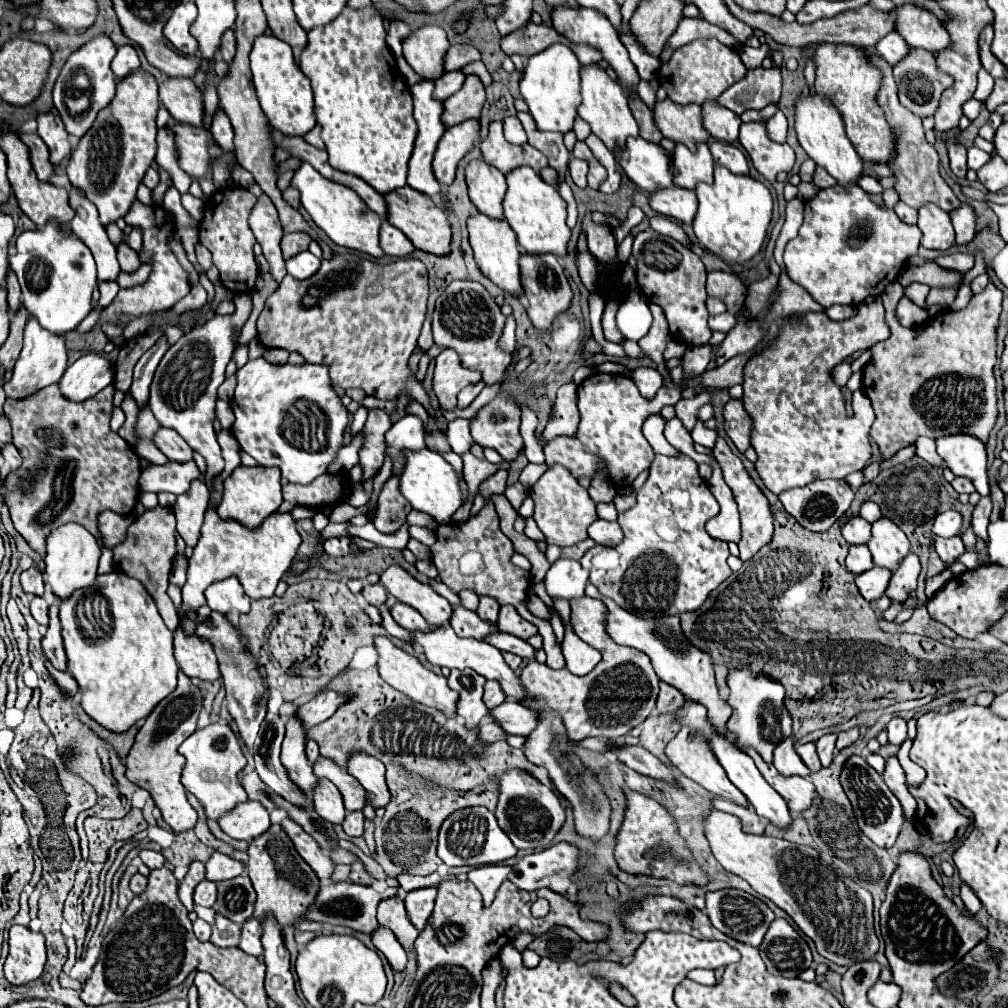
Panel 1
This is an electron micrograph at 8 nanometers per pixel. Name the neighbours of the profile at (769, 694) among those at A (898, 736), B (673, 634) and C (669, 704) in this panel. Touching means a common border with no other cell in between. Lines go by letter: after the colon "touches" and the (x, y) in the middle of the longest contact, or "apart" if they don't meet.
A: apart
B: touches (728, 722)
C: apart

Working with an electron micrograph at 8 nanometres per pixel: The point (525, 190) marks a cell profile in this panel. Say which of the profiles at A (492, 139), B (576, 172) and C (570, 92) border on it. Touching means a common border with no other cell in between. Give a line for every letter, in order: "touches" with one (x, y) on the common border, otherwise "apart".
A: touches (523, 165)
B: apart
C: apart

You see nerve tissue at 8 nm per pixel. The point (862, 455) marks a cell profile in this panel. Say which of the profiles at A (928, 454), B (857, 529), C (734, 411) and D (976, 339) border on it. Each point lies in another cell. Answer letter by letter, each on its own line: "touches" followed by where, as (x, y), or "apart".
A: apart
B: apart
C: touches (749, 420)
D: touches (885, 322)

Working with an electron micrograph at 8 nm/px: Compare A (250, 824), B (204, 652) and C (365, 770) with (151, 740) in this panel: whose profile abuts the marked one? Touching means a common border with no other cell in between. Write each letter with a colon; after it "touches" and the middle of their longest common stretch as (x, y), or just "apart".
A: apart
B: touches (186, 674)
C: apart

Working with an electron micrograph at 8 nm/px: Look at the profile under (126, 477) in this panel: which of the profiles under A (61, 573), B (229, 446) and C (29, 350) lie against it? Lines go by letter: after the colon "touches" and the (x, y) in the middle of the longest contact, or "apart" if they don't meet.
A: touches (67, 523)
B: apart
C: touches (32, 394)

